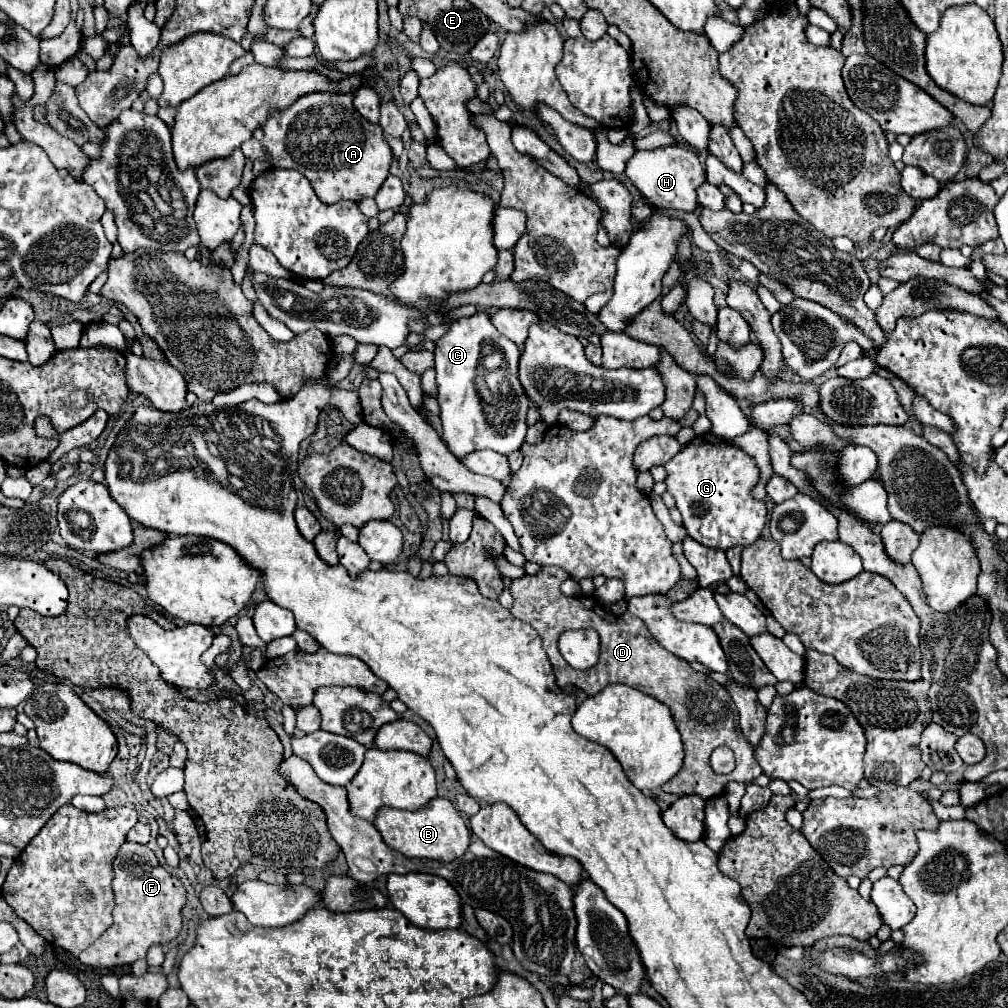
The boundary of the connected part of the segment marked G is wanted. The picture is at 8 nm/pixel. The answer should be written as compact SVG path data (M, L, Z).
M708 432L686 444L664 468L668 472L668 492L676 500L690 538L718 550L730 550L734 546L746 548L760 538L768 508L764 500L754 496L758 466L744 450Z

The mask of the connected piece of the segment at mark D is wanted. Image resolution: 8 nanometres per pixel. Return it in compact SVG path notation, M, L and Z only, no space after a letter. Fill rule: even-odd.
M542 566L538 574L526 574L522 578L512 580L510 584L510 594L514 598L514 606L510 608L510 612L518 620L530 624L544 640L544 650L554 668L556 684L560 688L574 684L582 688L588 696L598 694L598 690L610 684L626 684L632 688L640 688L644 694L650 694L652 698L666 704L672 712L678 732L682 734L686 756L682 770L666 786L662 786L664 792L672 792L678 796L696 794L706 800L712 796L720 796L730 780L750 782L752 778L760 776L762 768L758 766L750 744L742 738L742 730L738 726L738 712L734 710L734 702L726 688L714 682L710 676L692 670L686 660L658 646L658 642L654 642L652 634L646 630L646 624L640 618L634 618L634 614L626 612L624 616L614 616L588 596L564 596L560 584L568 578L570 574L566 574L562 568ZM586 628L596 630L600 636L600 660L588 670L576 670L562 658L558 650L558 638L566 630ZM718 746L730 746L736 756L736 768L728 776L710 772L708 758Z

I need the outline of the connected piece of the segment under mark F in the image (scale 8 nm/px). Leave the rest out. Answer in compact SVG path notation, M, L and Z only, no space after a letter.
M124 842L114 860L114 880L112 888L116 894L114 906L114 924L102 938L98 938L88 950L78 958L84 966L92 968L114 968L134 964L140 958L146 958L146 952L154 944L172 942L182 930L182 908L186 906L186 888L180 878L170 874L160 866L154 852L144 844Z

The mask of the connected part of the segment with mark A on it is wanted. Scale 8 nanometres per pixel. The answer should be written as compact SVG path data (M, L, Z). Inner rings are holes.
M306 94L286 110L274 112L262 126L262 144L272 154L272 164L302 172L324 204L376 196L390 170L392 152L382 128L358 114L352 100L352 94Z

